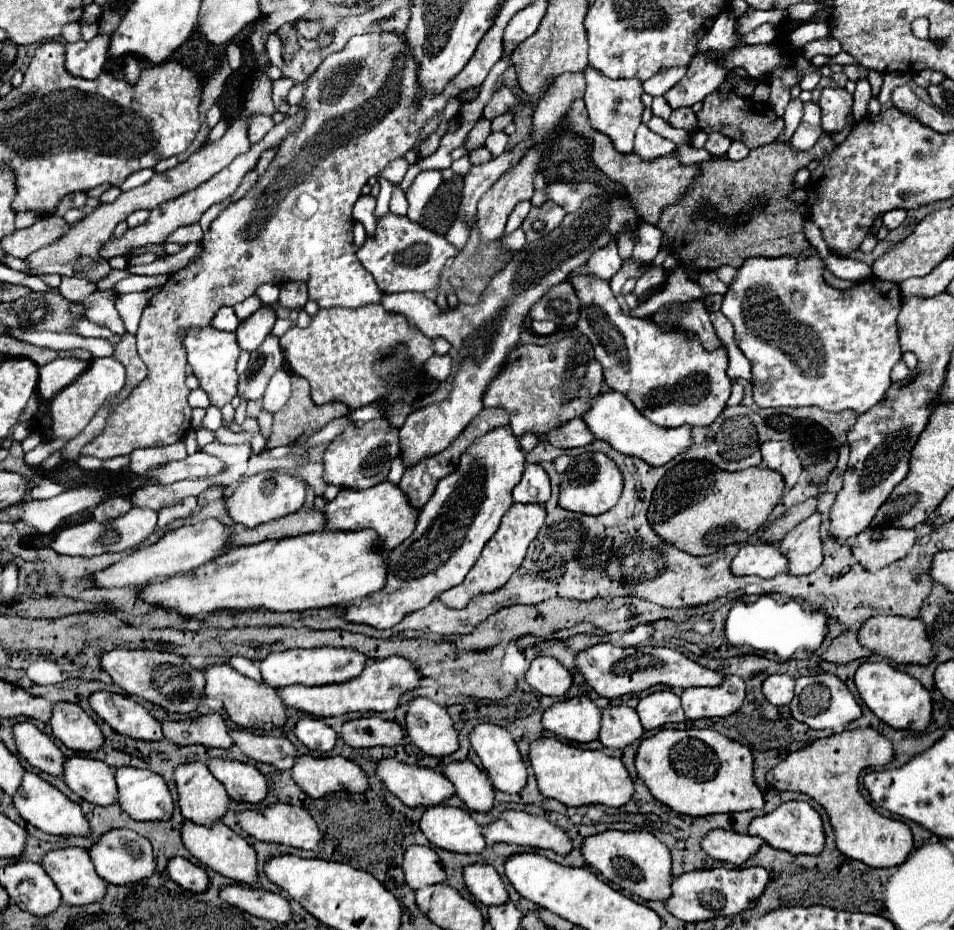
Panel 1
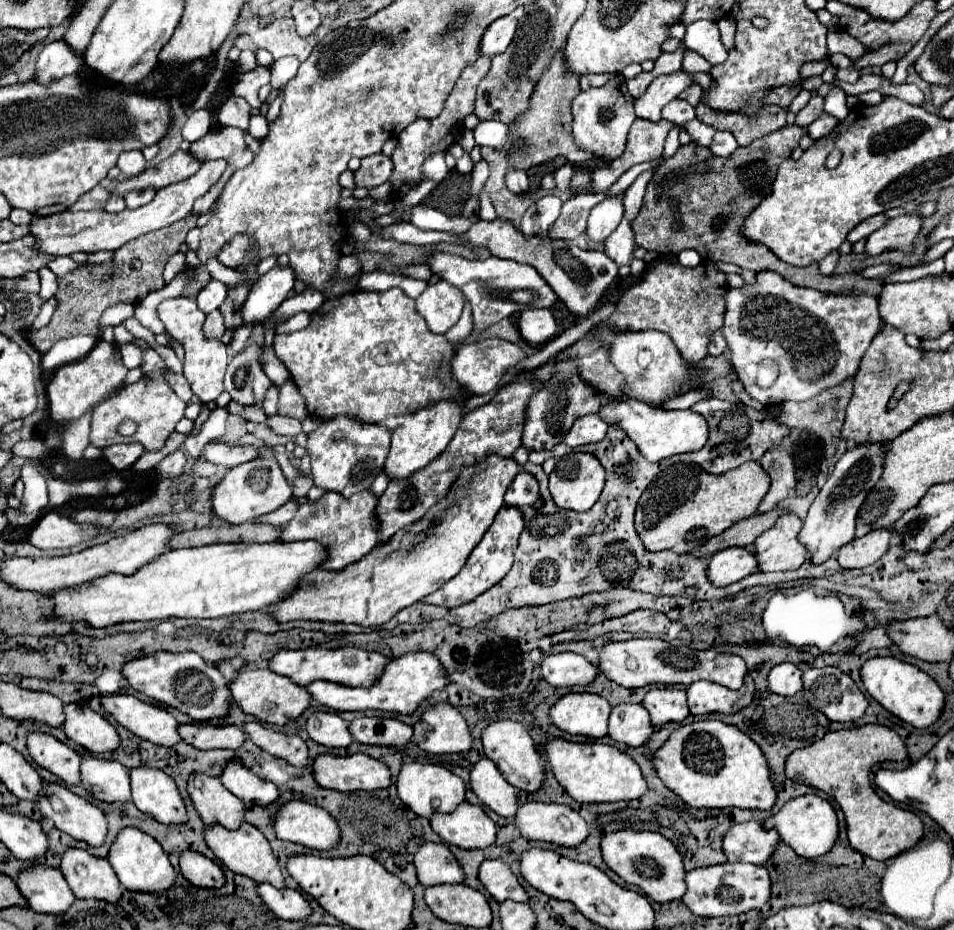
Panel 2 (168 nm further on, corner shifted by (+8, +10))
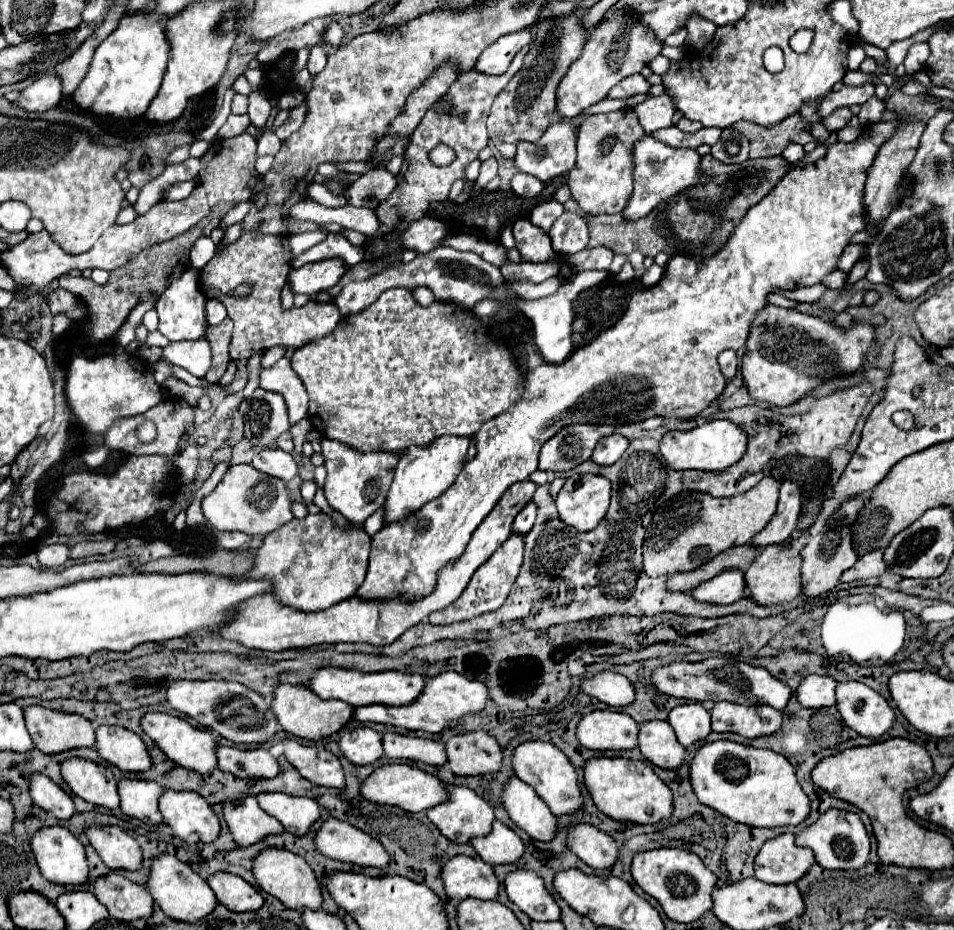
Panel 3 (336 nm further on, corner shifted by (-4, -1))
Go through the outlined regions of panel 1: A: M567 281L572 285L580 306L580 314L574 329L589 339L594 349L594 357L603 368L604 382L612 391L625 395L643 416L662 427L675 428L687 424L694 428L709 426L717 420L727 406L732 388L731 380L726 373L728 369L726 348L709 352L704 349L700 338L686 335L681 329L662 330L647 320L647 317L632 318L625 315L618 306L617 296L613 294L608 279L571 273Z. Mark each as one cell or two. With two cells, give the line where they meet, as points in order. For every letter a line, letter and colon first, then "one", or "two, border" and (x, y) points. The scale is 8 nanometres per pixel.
A: one

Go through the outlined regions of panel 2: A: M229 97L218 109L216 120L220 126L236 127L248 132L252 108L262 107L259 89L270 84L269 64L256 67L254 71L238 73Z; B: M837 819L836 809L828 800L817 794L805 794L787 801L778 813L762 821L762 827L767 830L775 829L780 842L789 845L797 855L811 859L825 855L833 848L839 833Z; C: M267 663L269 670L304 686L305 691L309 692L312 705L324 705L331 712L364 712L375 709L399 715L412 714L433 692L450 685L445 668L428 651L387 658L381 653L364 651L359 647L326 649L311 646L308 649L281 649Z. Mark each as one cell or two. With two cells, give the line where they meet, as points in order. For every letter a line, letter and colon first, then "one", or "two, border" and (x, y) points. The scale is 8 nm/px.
A: two, border (230, 93), (241, 96), (251, 108)
B: one
C: two, border (388, 658), (381, 673), (368, 686), (352, 686), (321, 679), (303, 685)

